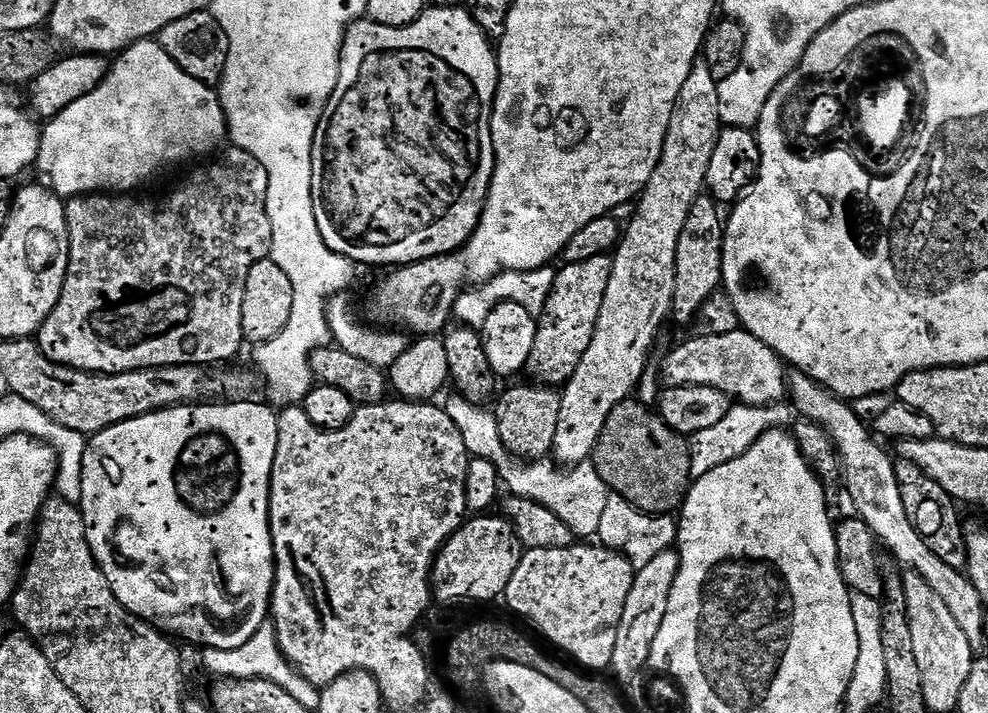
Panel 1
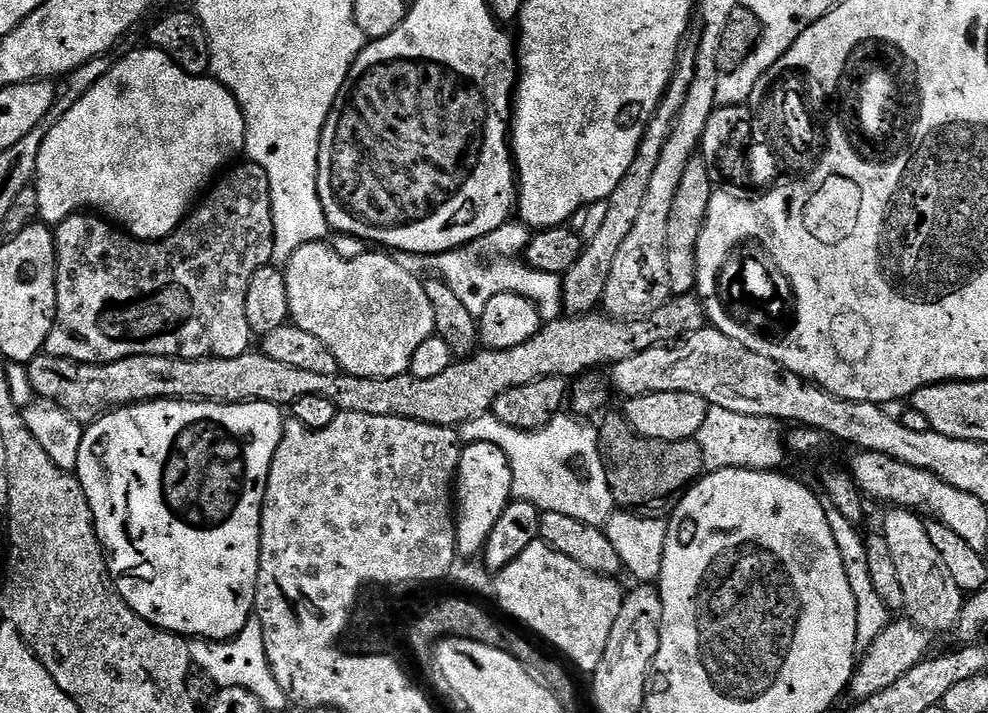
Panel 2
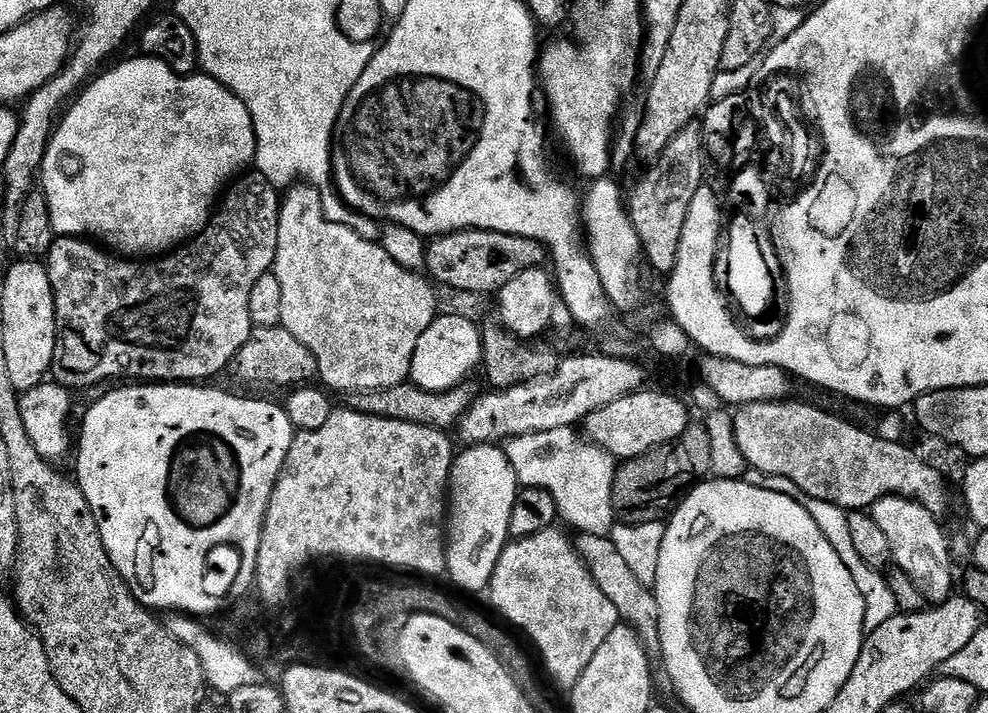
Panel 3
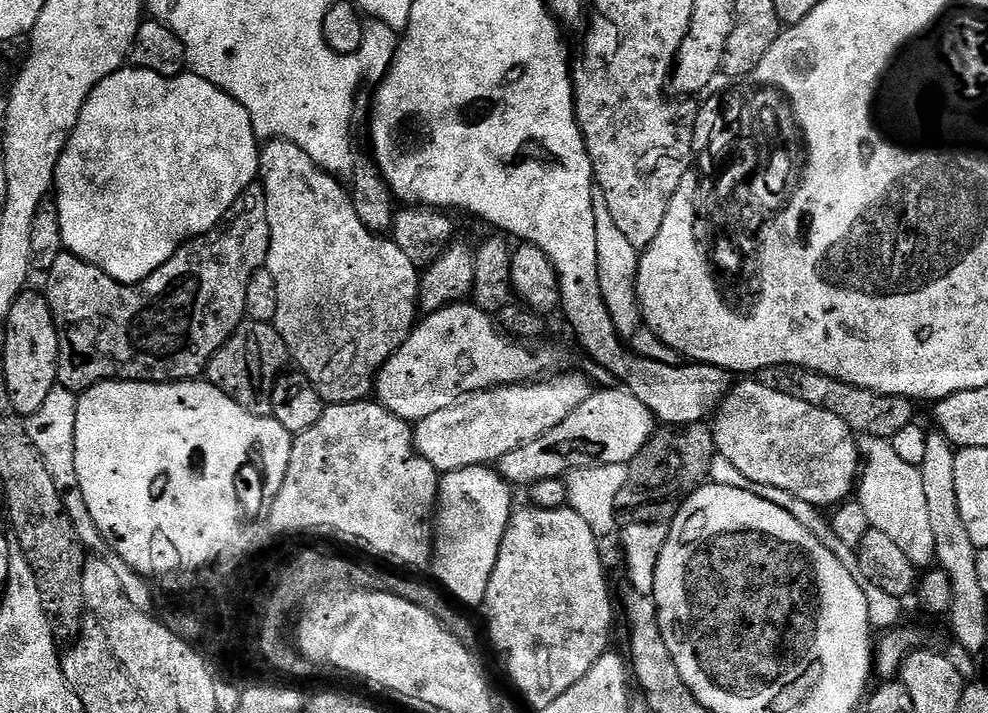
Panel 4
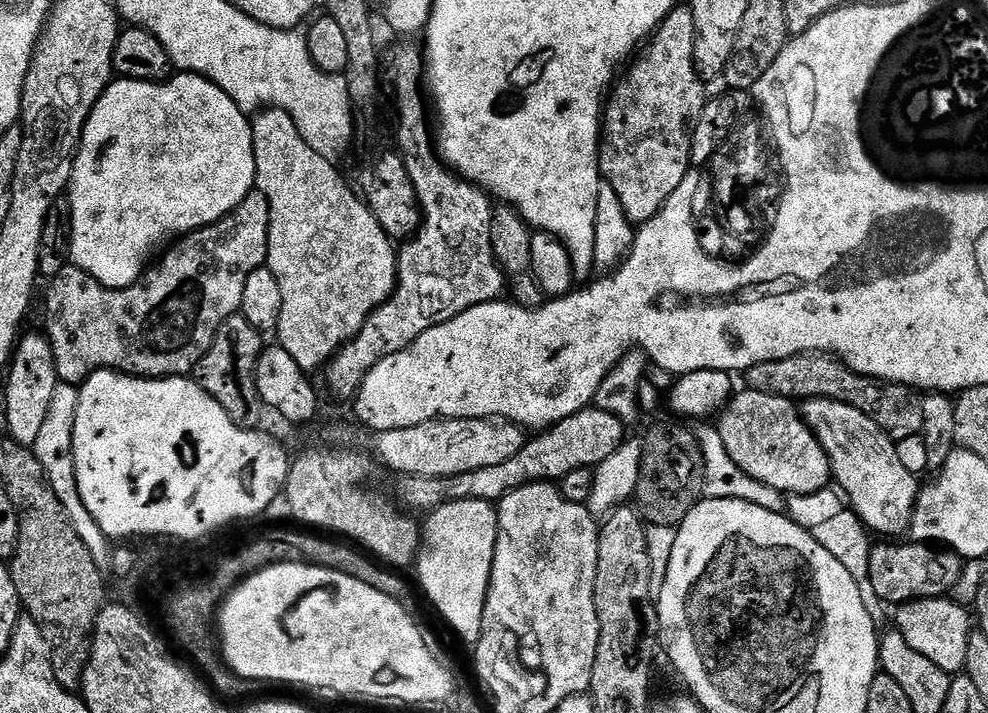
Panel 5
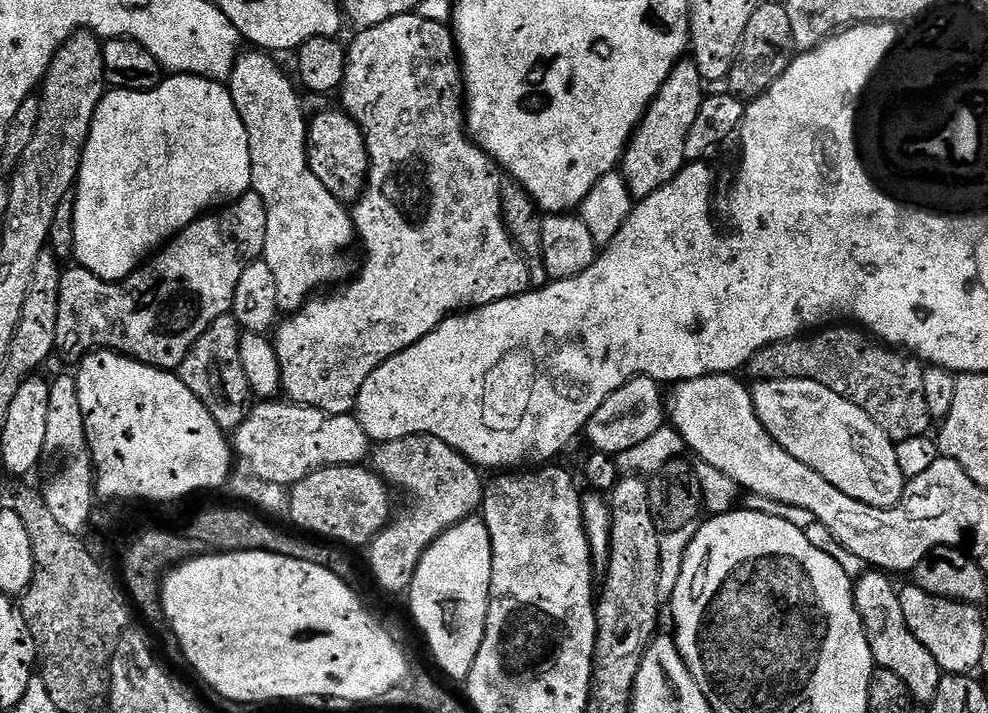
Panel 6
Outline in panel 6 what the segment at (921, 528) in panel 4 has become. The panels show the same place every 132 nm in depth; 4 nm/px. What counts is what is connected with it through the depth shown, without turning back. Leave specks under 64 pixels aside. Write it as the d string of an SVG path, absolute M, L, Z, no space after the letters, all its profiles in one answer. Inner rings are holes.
M757 380L750 391L754 410L776 444L794 458L818 470L830 486L838 486L842 494L850 494L850 498L875 508L894 508L904 497L906 478L902 470L898 470L896 444L867 414L858 410L854 402L834 394L834 390L826 390L826 386L813 380Z

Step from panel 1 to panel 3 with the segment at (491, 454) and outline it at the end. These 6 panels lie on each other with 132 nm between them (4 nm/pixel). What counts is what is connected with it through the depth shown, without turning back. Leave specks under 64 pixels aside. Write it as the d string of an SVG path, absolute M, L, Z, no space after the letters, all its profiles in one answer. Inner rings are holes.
M559 427L558 430L535 432L530 435L512 437L504 446L511 465L514 466L517 483L521 487L540 488L546 490L554 498L558 506L560 520L572 526L577 533L598 534L606 536L616 523L613 510L613 480L616 477L618 462L616 458L603 448L583 438L573 427Z

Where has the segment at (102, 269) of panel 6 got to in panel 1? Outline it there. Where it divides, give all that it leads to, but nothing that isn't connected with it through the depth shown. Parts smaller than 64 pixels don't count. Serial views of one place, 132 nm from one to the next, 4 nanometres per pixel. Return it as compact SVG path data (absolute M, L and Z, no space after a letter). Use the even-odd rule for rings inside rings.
M155 39L140 40L137 44L131 44L129 48L125 48L111 61L107 78L97 88L90 90L86 98L78 98L74 106L66 106L62 114L53 116L43 125L40 133L38 169L40 168L41 174L45 176L43 179L50 185L52 191L61 198L89 194L132 194L140 190L136 188L142 187L147 180L154 179L163 168L168 168L171 164L184 164L187 160L194 159L195 156L210 155L220 143L225 143L227 134L228 119L222 110L219 91L213 85L198 82L198 78L190 78L190 74L186 74L186 70L182 70L182 66L178 66L178 62L174 62L174 58L170 58L170 54L166 54L166 50Z

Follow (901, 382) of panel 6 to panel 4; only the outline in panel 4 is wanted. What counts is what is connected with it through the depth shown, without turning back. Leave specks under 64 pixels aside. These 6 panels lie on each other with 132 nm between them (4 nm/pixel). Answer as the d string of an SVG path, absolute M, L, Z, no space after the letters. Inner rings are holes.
M779 364L763 368L762 371L755 373L754 378L759 384L766 386L766 390L778 390L778 394L790 394L790 398L799 398L801 402L810 402L810 406L818 406L818 410L830 410L830 414L838 414L838 418L842 418L842 422L846 422L846 426L850 426L853 433L860 436L873 436L892 441L894 434L898 434L898 430L906 430L906 426L910 426L917 419L917 405L913 401L907 400L905 396L887 396L858 386L850 386L838 378L818 374L809 368L799 368L793 364Z

